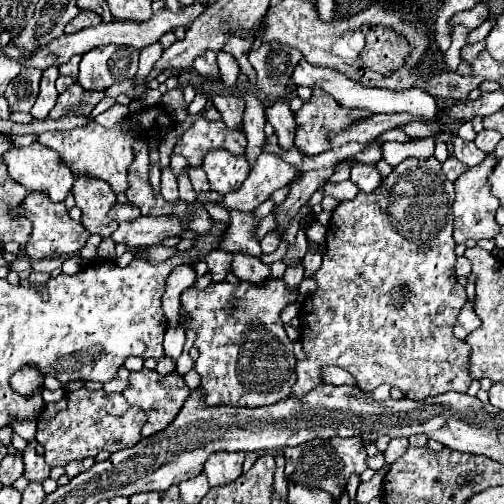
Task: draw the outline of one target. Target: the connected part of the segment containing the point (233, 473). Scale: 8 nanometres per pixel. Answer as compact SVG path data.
M244 452L240 454L212 454L204 466L210 486L226 486L242 474Z

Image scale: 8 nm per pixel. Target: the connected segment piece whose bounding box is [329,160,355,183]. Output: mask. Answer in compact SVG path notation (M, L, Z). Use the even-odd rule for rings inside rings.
M349 160L339 162L336 165L336 172L330 177L329 181L332 183L338 183L348 180L350 178L350 170L354 165L355 162L350 162Z

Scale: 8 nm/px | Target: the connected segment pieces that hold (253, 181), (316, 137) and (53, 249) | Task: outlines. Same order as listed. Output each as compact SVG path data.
M260 154L244 180L244 184L236 192L228 192L224 196L222 208L236 208L240 212L252 212L264 200L270 198L276 190L290 186L300 170L292 164L284 164L274 154Z
M314 88L312 90L312 98L304 102L304 106L296 112L296 136L294 136L295 147L300 150L302 156L316 156L322 152L330 150L330 140L328 140L328 132L342 132L348 126L370 118L372 112L370 110L362 110L362 108L346 108L342 104L338 104L328 92L324 92L322 88Z
M32 192L30 196L26 196L24 210L26 210L26 218L30 218L32 224L34 224L32 236L30 236L30 240L28 240L26 248L24 248L26 254L32 260L56 258L56 256L72 256L90 238L90 234L80 226L80 222L74 222L68 216L68 210L64 208L64 204L54 204L44 192Z

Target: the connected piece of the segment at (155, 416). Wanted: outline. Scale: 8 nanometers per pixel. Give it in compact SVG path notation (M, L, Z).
M144 368L142 372L132 372L130 382L132 382L132 386L124 392L124 398L132 406L140 406L148 414L148 424L142 430L142 438L164 430L164 426L168 426L176 418L176 414L184 406L186 398L190 396L190 388L186 386L184 378L180 374L176 374L176 372L172 372L168 376L160 376L158 372L152 372L152 370Z

